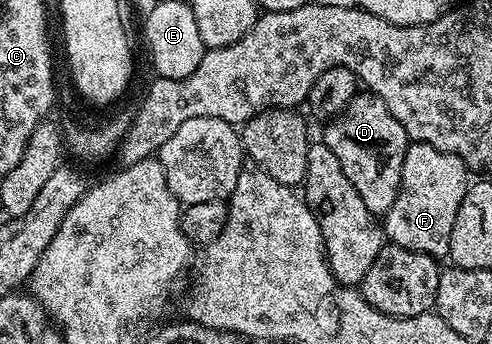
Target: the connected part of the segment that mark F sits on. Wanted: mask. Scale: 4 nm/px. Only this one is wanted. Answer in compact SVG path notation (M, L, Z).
M412 142L402 164L402 180L398 188L398 196L382 218L385 239L393 246L401 246L419 254L428 254L437 260L447 259L450 232L454 232L454 216L458 216L458 204L462 204L462 196L466 196L470 185L468 174L470 174L469 167L465 166L464 161L458 156L450 152L442 152L430 144Z

